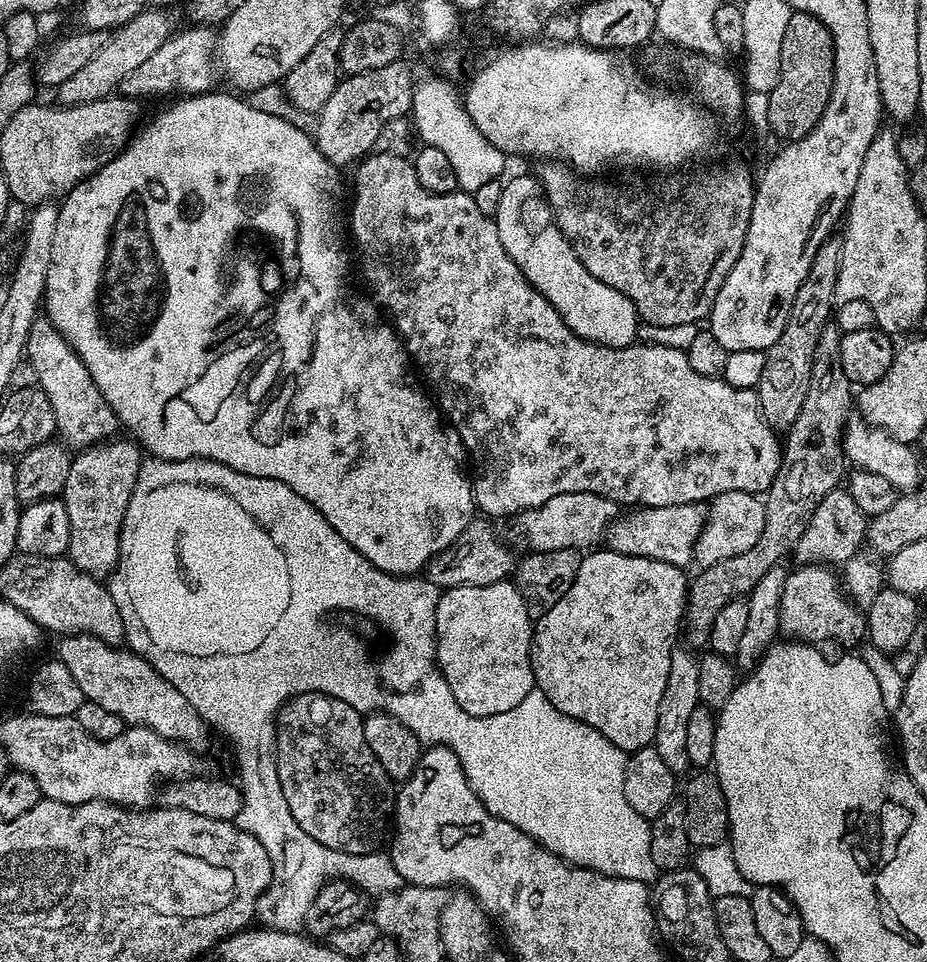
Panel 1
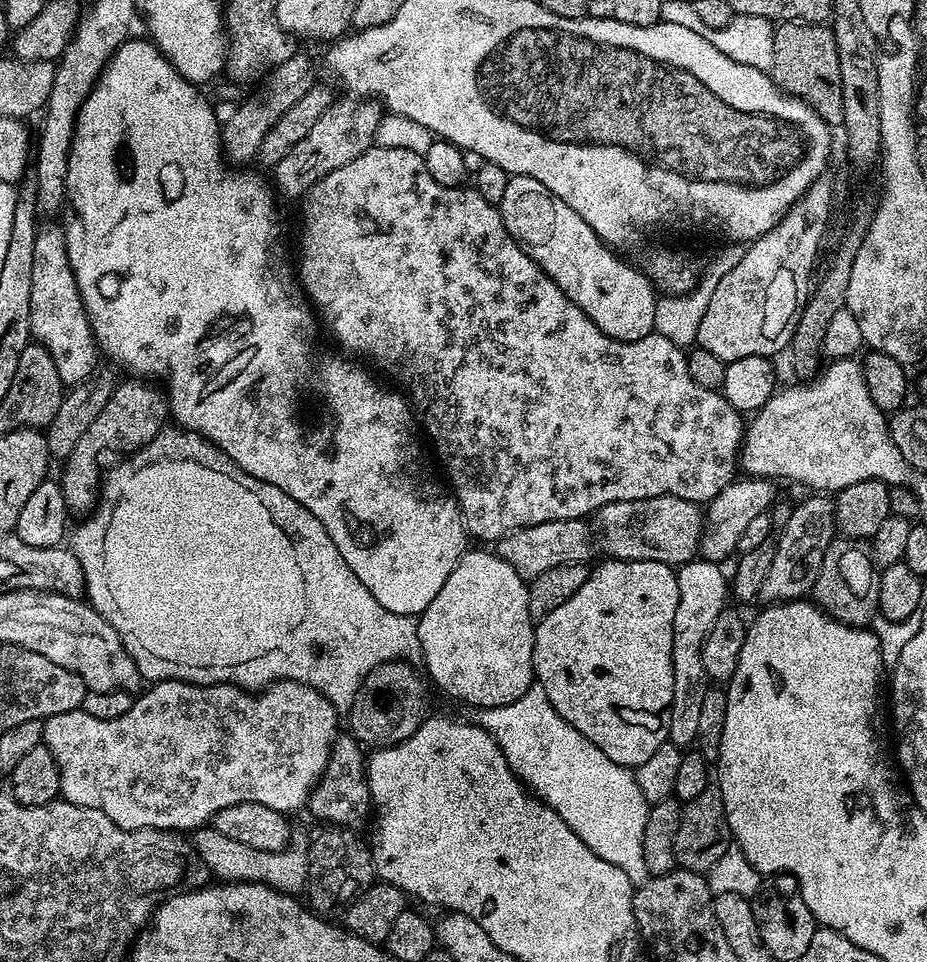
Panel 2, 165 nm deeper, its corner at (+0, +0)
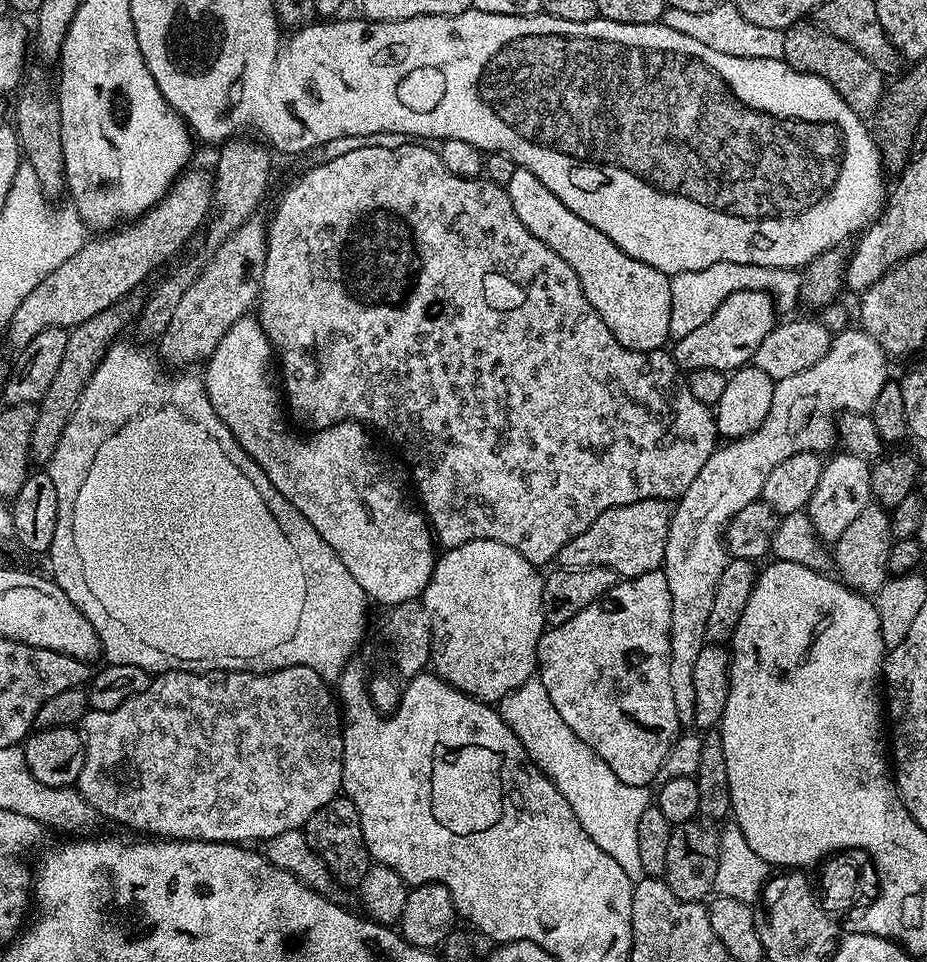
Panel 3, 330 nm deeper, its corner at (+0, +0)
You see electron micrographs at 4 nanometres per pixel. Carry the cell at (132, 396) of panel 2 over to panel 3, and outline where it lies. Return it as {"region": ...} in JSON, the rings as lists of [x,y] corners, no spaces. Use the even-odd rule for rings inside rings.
{"region":[[[256,214],[249,217],[221,244],[215,245],[213,252],[216,253],[209,260],[203,261],[201,272],[182,295],[166,332],[159,338],[158,356],[161,361],[169,360],[172,364],[207,361],[230,326],[253,311],[260,294],[268,245],[268,230],[265,221],[259,218]]]}

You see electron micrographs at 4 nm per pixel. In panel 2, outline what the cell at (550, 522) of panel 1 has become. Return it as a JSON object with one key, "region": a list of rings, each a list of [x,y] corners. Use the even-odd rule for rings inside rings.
{"region":[[[677,496],[638,498],[630,502],[610,502],[600,508],[600,532],[607,555],[617,560],[657,560],[679,566],[697,555],[700,538],[706,527],[701,505]]]}

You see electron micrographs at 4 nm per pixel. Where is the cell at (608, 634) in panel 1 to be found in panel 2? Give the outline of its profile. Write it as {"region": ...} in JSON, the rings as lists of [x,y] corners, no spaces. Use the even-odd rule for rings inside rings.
{"region":[[[608,558],[605,561],[605,564],[598,565],[596,569],[593,567],[589,571],[586,582],[582,582],[582,586],[578,586],[578,590],[570,594],[570,598],[566,598],[562,606],[558,606],[558,610],[550,610],[550,614],[546,614],[546,618],[542,618],[535,625],[532,670],[535,683],[540,684],[542,690],[546,690],[546,698],[550,698],[550,706],[554,706],[554,710],[562,714],[562,718],[566,718],[570,726],[574,726],[574,730],[586,734],[586,738],[590,738],[590,742],[594,742],[594,746],[598,746],[598,750],[602,750],[602,754],[610,758],[610,762],[618,762],[618,766],[634,770],[642,766],[642,762],[649,760],[654,755],[654,750],[658,750],[658,746],[662,746],[668,740],[668,722],[664,715],[671,708],[674,698],[672,643],[674,642],[674,610],[678,610],[677,569],[671,564],[663,564],[657,560],[642,562]]]}

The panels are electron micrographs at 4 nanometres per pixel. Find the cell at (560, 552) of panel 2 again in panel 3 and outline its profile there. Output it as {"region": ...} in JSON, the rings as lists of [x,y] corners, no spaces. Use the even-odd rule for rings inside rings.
{"region":[[[643,500],[614,506],[598,514],[598,518],[578,534],[578,538],[566,542],[556,555],[555,563],[562,568],[609,568],[620,578],[657,571],[664,562],[669,519],[670,504],[667,500]]]}

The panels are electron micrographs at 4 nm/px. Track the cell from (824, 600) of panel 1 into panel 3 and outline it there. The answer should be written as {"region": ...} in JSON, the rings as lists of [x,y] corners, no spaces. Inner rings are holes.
{"region":[[[875,502],[868,504],[866,510],[862,510],[862,514],[842,530],[842,538],[838,538],[834,545],[834,568],[840,571],[838,576],[842,583],[862,596],[875,597],[890,579],[888,563],[893,539],[889,509],[881,508]]]}

